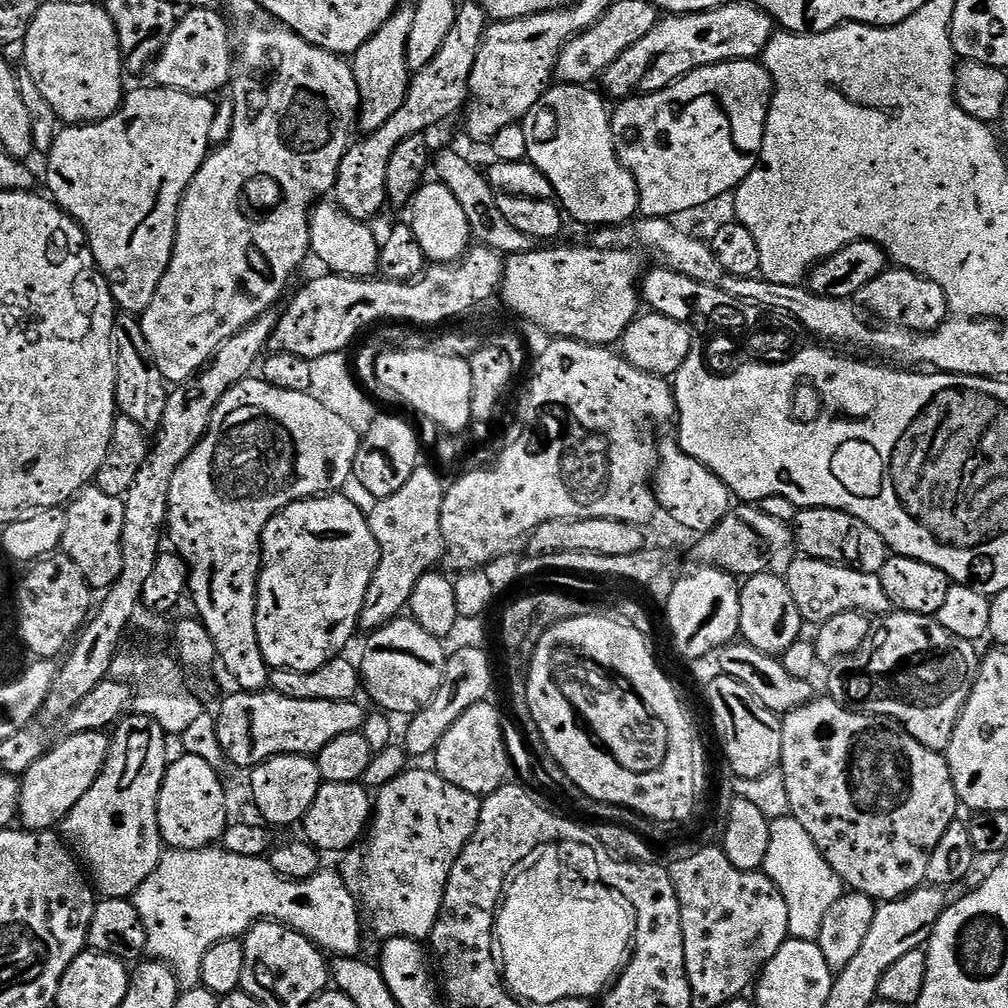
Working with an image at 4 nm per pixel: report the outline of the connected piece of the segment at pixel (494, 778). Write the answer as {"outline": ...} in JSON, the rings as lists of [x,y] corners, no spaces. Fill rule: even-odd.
{"outline":[[[492,702],[470,706],[470,710],[466,710],[466,714],[446,730],[442,742],[438,742],[434,759],[435,771],[446,782],[458,786],[458,790],[466,790],[481,798],[497,792],[510,776],[510,748],[506,740],[504,744],[499,710]]]}

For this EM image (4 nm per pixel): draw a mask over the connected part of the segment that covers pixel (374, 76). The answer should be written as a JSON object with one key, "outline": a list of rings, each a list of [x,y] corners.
{"outline":[[[401,6],[396,13],[362,45],[351,57],[352,73],[360,91],[358,128],[367,134],[378,130],[396,113],[408,93],[410,69],[406,62],[406,42],[410,38],[410,25],[414,22],[412,8]]]}

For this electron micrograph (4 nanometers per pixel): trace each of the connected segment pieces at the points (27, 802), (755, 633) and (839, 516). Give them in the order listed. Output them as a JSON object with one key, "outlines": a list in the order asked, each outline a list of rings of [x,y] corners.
{"outlines":[[[[107,731],[65,735],[38,758],[20,780],[20,811],[18,820],[29,832],[47,832],[63,825],[74,806],[94,786],[108,757],[110,736]]],[[[772,570],[760,572],[756,576],[747,577],[740,586],[740,636],[743,643],[749,644],[754,650],[762,651],[768,656],[783,657],[786,650],[796,640],[801,639],[806,622],[800,616],[798,605],[794,603],[794,597],[790,595],[790,586],[783,575],[775,576]]],[[[805,508],[800,510],[794,521],[794,544],[806,556],[815,560],[831,560],[833,564],[847,564],[861,572],[879,573],[886,566],[890,549],[886,541],[866,522],[854,518],[848,512],[836,508]]]]}

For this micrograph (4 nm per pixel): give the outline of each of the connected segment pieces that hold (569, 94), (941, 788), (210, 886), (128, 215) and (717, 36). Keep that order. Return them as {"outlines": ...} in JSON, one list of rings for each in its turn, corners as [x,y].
{"outlines":[[[[560,82],[534,102],[522,121],[527,159],[546,174],[555,199],[571,219],[595,226],[624,226],[637,215],[640,199],[634,178],[616,153],[610,108],[594,89]]],[[[813,698],[800,708],[793,708],[783,717],[780,726],[782,754],[778,767],[780,773],[786,778],[786,798],[790,798],[788,811],[798,822],[802,822],[802,830],[806,830],[806,834],[810,834],[810,838],[814,838],[814,846],[818,846],[818,850],[824,855],[826,862],[851,891],[866,894],[877,902],[897,900],[925,883],[926,866],[930,866],[930,854],[934,850],[934,846],[938,846],[938,841],[942,838],[942,834],[946,834],[949,826],[957,823],[958,801],[950,774],[948,757],[922,746],[922,742],[918,742],[918,738],[905,732],[898,722],[888,720],[885,716],[870,716],[866,712],[857,712],[831,698],[823,699]]],[[[220,846],[200,848],[196,852],[168,850],[161,855],[150,878],[146,878],[142,886],[138,886],[130,899],[138,910],[138,918],[142,918],[142,926],[146,926],[147,955],[170,965],[181,989],[184,990],[200,984],[202,958],[206,950],[210,950],[210,946],[223,940],[243,937],[253,924],[258,924],[261,920],[274,920],[277,924],[285,924],[286,927],[303,934],[325,953],[333,952],[333,957],[361,955],[362,910],[336,870],[321,870],[305,880],[286,880],[274,871],[267,859],[243,857],[225,851]]],[[[151,87],[136,88],[133,92],[131,89],[119,110],[105,120],[61,127],[52,148],[46,153],[47,191],[51,199],[84,229],[96,264],[108,279],[112,299],[124,314],[142,314],[148,309],[158,290],[158,282],[162,282],[170,266],[180,199],[208,157],[210,122],[214,122],[216,113],[216,104],[209,97],[186,94],[173,88]]],[[[730,2],[705,12],[665,15],[657,19],[654,30],[650,30],[642,42],[634,42],[634,46],[630,46],[630,50],[626,50],[618,62],[604,71],[603,91],[609,97],[612,95],[613,101],[623,102],[636,93],[647,94],[666,88],[690,75],[695,68],[721,64],[723,60],[756,60],[763,57],[764,47],[773,34],[772,17],[754,2]]]]}

